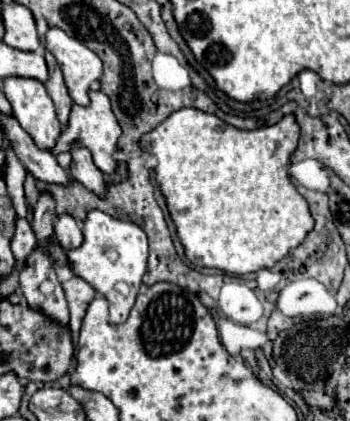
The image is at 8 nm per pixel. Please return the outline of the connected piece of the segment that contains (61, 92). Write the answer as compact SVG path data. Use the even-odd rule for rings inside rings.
M46 50L44 52L44 58L46 58L46 64L48 64L48 70L50 70L50 78L46 82L46 90L50 94L50 98L54 100L56 104L56 114L58 114L58 120L60 124L66 124L68 122L68 116L70 116L70 108L72 108L72 98L66 90L66 84L64 84L64 76L62 76L62 70L56 62L56 58Z

